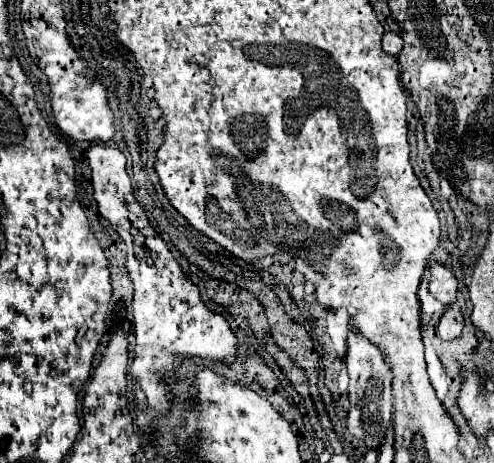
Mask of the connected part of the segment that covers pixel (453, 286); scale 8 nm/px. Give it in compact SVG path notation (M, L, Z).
M433 263L429 267L429 293L441 301L443 305L451 305L455 303L455 295L457 295L457 279L455 275L441 263Z

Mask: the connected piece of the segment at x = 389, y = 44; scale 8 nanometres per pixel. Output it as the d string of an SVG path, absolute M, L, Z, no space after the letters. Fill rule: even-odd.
M387 31L387 33L383 35L381 43L383 43L383 49L385 49L389 55L399 55L399 51L401 51L401 47L403 47L403 39L399 37L397 31Z

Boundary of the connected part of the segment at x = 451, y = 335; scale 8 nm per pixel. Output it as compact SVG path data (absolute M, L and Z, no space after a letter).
M455 307L445 309L445 313L441 315L439 325L437 325L441 339L445 339L445 341L457 339L461 335L461 331L463 331L463 321L465 319L463 319L463 313L459 309L455 309Z

